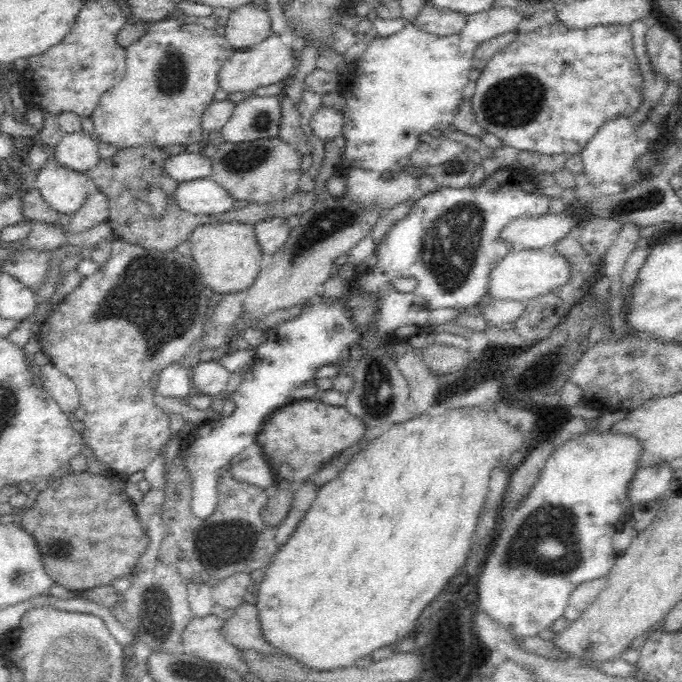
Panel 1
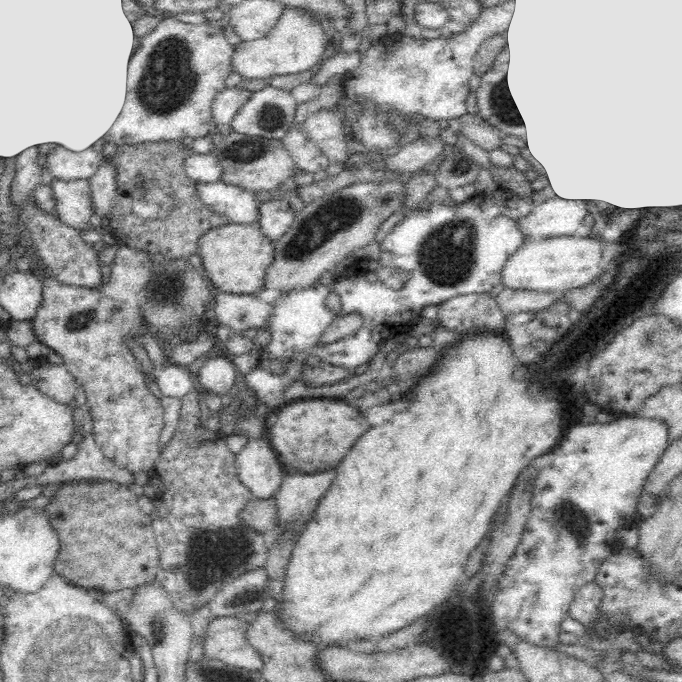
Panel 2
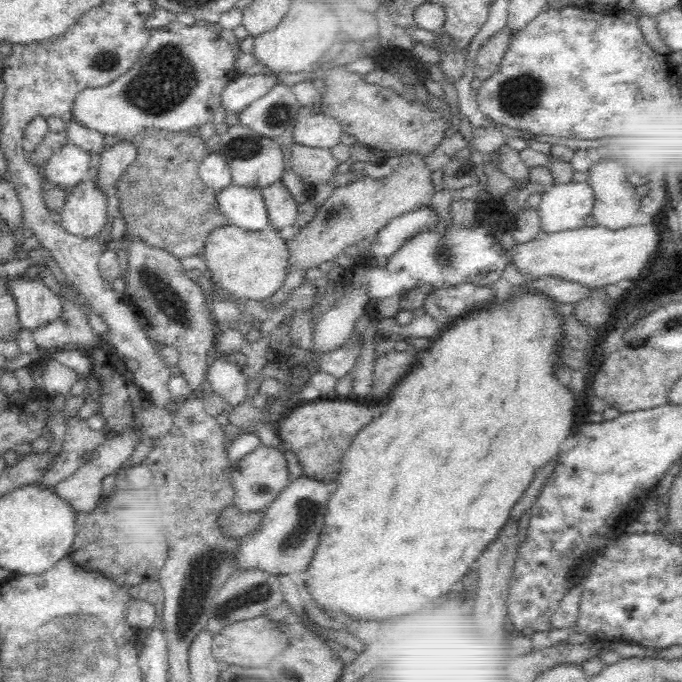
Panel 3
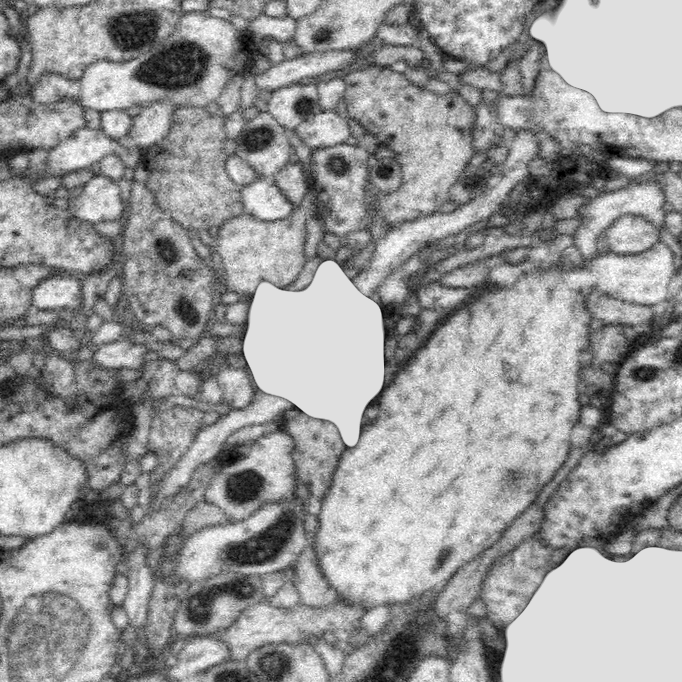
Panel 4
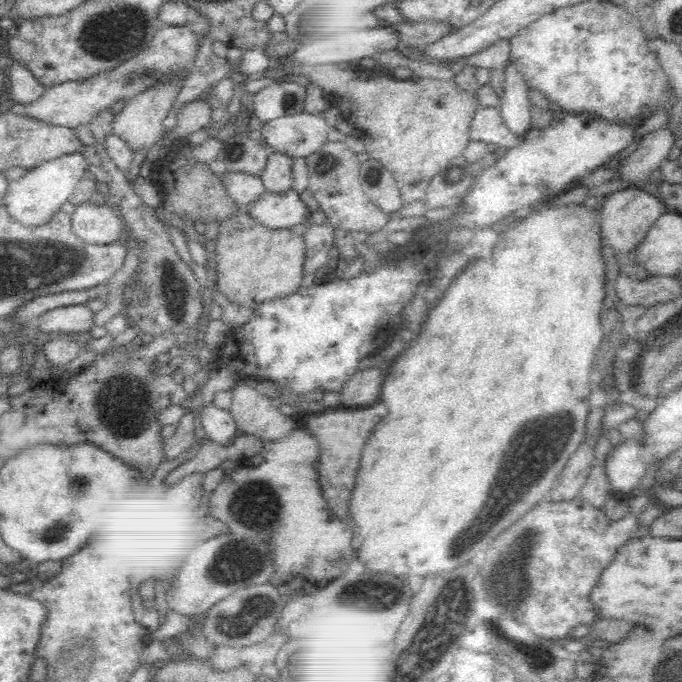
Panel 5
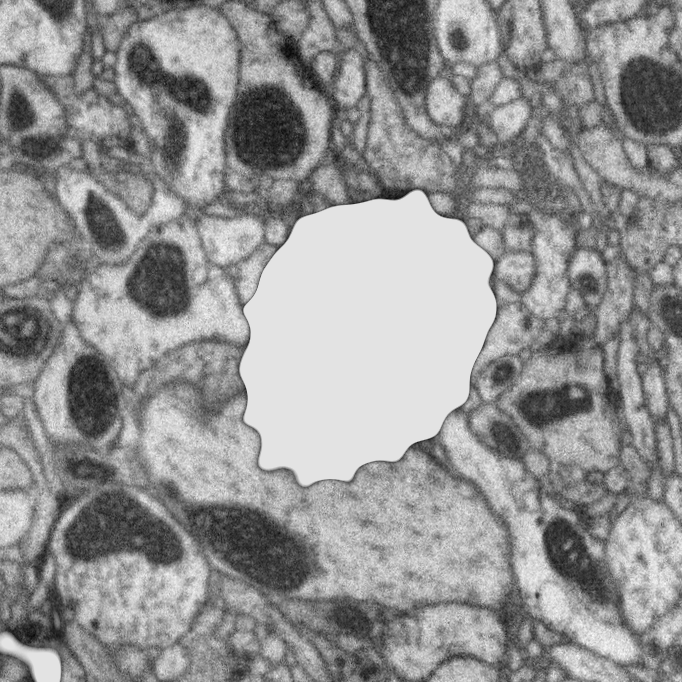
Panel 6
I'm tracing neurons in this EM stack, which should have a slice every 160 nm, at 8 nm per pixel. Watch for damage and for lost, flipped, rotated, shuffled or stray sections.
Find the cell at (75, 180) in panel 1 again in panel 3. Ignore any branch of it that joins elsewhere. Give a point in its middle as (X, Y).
(85, 213)

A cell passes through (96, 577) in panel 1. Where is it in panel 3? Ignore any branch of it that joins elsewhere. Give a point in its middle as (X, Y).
(117, 538)

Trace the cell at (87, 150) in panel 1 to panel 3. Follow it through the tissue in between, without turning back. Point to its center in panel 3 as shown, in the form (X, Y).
(69, 166)

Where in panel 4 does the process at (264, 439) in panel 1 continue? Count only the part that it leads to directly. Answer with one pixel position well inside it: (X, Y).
(321, 432)

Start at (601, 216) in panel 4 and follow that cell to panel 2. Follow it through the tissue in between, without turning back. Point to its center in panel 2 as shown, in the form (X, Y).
(557, 216)

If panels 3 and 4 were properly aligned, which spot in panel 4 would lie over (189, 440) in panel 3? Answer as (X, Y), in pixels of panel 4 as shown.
(181, 427)

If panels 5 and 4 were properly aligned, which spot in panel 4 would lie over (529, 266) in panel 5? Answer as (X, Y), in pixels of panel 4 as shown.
(535, 282)

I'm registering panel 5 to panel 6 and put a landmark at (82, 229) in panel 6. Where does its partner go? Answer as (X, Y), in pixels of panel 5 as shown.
(215, 594)

